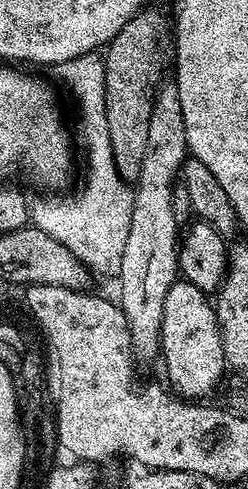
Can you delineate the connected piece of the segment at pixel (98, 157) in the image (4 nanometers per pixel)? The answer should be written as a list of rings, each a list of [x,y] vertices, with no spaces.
[[[98,53],[81,55],[66,63],[58,65],[55,72],[61,76],[73,94],[79,118],[77,128],[81,131],[81,144],[85,147],[85,160],[89,165],[85,168],[85,189],[74,196],[65,194],[49,194],[46,200],[34,203],[31,208],[32,227],[43,230],[43,234],[51,234],[55,242],[67,246],[67,250],[75,258],[79,258],[89,268],[90,273],[115,278],[123,266],[123,250],[127,247],[127,234],[131,231],[131,210],[133,209],[133,192],[130,185],[122,179],[115,166],[115,154],[111,154],[111,130],[107,130],[106,116],[106,70],[104,59]]]

